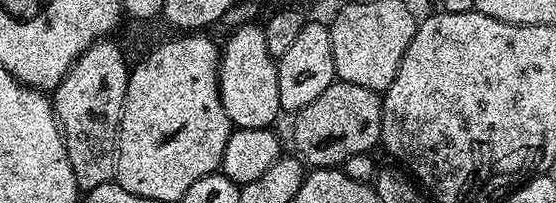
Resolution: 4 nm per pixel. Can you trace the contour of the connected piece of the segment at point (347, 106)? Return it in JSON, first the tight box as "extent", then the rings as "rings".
{"extent":[294,80,382,168],"rings":[[[335,80],[312,104],[297,111],[294,118],[294,146],[297,157],[314,168],[338,168],[350,156],[369,154],[382,141],[382,94]]]}

